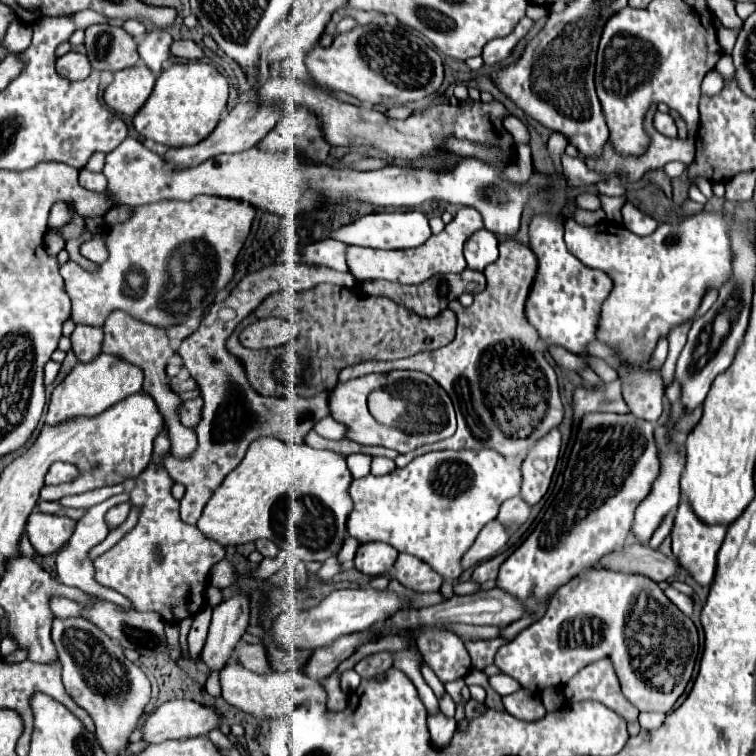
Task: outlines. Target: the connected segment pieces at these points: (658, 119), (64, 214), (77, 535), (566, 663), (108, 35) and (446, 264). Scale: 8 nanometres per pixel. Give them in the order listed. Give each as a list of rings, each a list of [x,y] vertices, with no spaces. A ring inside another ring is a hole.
[[[657,111],[655,113],[655,121],[653,121],[653,125],[655,125],[655,129],[661,133],[661,135],[665,135],[665,137],[677,137],[677,127],[675,127],[675,121],[673,121],[673,117],[669,115],[669,113],[661,113],[661,111]]]
[[[57,201],[53,207],[51,207],[51,213],[49,213],[49,227],[61,227],[69,221],[69,211],[65,207],[65,203]]]
[[[107,499],[107,501],[91,507],[91,509],[77,521],[77,527],[75,527],[73,537],[71,537],[69,543],[57,553],[57,577],[59,577],[61,583],[65,583],[65,585],[75,585],[75,587],[79,587],[79,589],[85,591],[85,593],[101,595],[101,599],[111,601],[111,603],[117,603],[117,605],[123,607],[123,609],[133,609],[133,603],[129,603],[129,599],[125,599],[125,595],[113,591],[111,587],[101,587],[101,585],[97,583],[97,579],[93,579],[93,563],[89,563],[89,559],[87,559],[87,551],[89,551],[91,547],[95,547],[97,543],[101,543],[101,541],[107,537],[107,533],[109,533],[107,525],[105,525],[105,519],[103,519],[103,515],[105,515],[109,509],[111,509],[111,503],[109,503],[109,499]]]
[[[595,569],[595,571],[583,571],[577,577],[573,577],[569,583],[559,587],[549,601],[547,613],[539,621],[523,629],[513,641],[499,647],[495,655],[495,665],[499,667],[499,671],[517,679],[521,687],[533,693],[541,693],[549,687],[565,685],[585,665],[597,659],[609,657],[621,681],[623,695],[639,711],[667,713],[667,711],[673,711],[675,701],[683,695],[687,683],[691,681],[697,655],[699,655],[697,627],[681,611],[677,615],[677,607],[663,595],[657,583],[641,575],[629,577],[629,575],[621,575],[621,573],[613,573],[605,569]],[[661,607],[667,609],[667,621],[671,623],[659,625],[657,619],[665,619],[659,613]]]
[[[91,25],[85,29],[85,51],[97,71],[119,71],[139,63],[135,39],[121,27]]]
[[[461,207],[453,221],[439,233],[429,237],[421,247],[415,249],[399,249],[399,251],[385,251],[385,249],[365,249],[365,247],[349,247],[347,251],[347,265],[349,271],[361,279],[385,279],[385,281],[397,281],[403,285],[419,285],[425,279],[437,275],[437,273],[461,273],[467,263],[463,259],[463,243],[471,233],[483,227],[483,219],[479,211],[473,207]]]

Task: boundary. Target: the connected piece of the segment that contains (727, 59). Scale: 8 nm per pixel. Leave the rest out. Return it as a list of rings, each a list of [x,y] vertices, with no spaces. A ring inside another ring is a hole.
[[[724,53],[717,62],[715,69],[721,73],[724,82],[729,81],[735,72],[731,55]]]

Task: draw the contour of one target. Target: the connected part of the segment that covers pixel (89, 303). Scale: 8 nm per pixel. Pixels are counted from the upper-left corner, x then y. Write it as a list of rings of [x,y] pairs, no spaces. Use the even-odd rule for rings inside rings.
[[[197,195],[191,201],[157,201],[135,207],[135,213],[129,221],[107,227],[109,259],[99,267],[97,273],[87,273],[73,261],[67,261],[61,267],[61,277],[73,303],[73,321],[101,327],[111,311],[123,309],[135,319],[167,329],[171,325],[185,323],[191,317],[201,317],[211,307],[215,293],[223,289],[233,277],[233,263],[249,235],[255,211],[255,207],[249,207],[239,199],[225,199],[215,195]],[[131,271],[143,275],[145,283],[141,289],[129,287],[127,273]]]

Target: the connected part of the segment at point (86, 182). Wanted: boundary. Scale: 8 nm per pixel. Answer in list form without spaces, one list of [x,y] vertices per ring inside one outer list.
[[[85,169],[79,171],[79,183],[81,183],[81,187],[85,187],[89,191],[103,193],[107,189],[107,179],[105,179],[103,173],[91,173],[91,171],[85,171]]]

